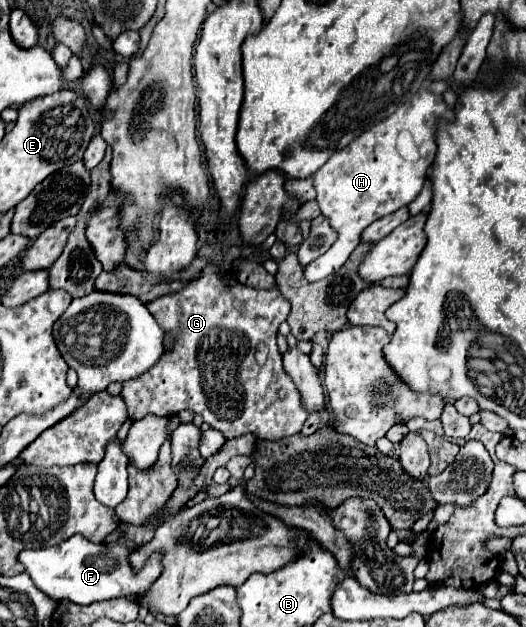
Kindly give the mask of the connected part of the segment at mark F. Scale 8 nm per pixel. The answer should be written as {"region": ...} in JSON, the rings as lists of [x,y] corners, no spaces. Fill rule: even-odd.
{"region":[[[76,534],[52,548],[24,550],[18,558],[38,590],[52,596],[54,600],[70,600],[74,604],[86,606],[112,598],[138,600],[148,592],[150,584],[162,572],[162,552],[154,552],[140,570],[134,570],[128,560],[128,554],[132,554],[134,550],[136,548],[124,544],[92,544],[84,536]]]}

